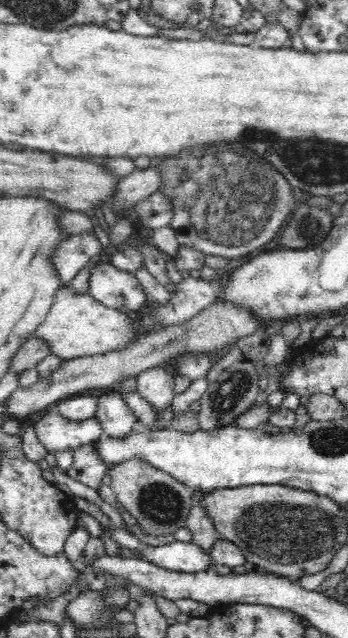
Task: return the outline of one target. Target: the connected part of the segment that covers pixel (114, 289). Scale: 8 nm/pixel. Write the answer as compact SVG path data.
M99 262L89 278L88 293L106 307L137 315L149 303L135 274L116 269L110 262Z

